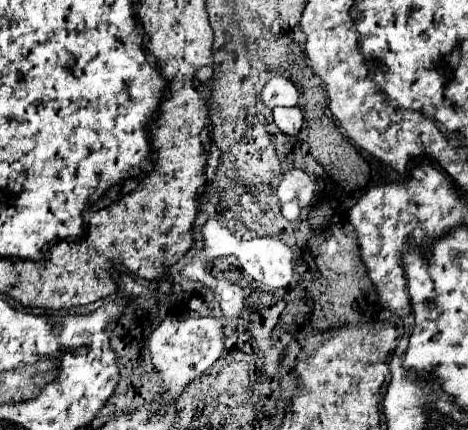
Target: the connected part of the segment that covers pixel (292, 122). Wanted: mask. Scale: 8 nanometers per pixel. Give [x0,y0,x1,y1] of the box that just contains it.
[272,106,302,136]

